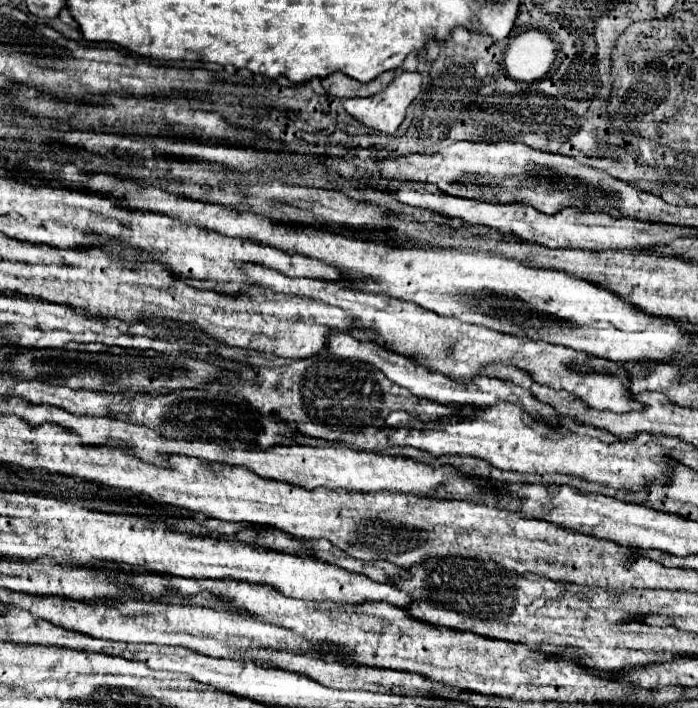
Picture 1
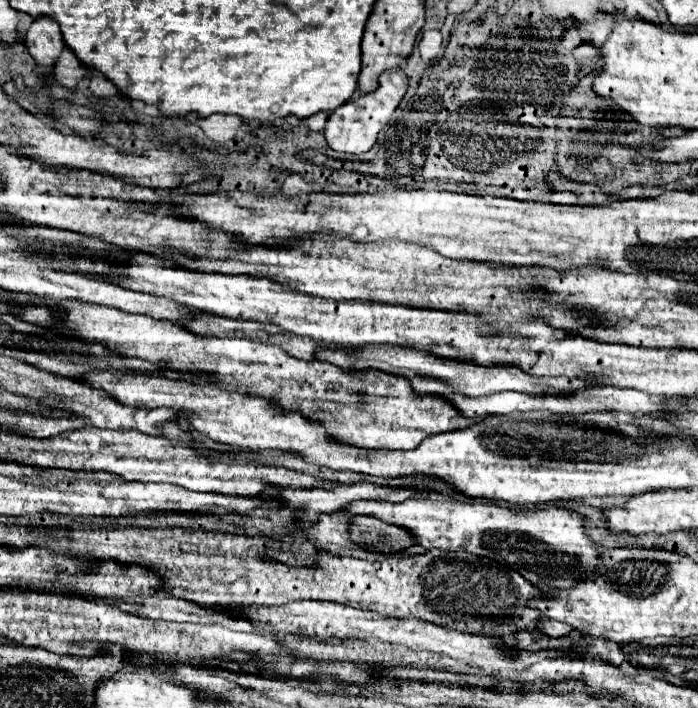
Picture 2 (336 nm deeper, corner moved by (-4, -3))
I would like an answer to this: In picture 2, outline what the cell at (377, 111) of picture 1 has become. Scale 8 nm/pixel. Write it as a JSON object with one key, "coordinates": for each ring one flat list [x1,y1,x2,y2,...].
{"coordinates":[[387,69,379,77,377,91,373,91,369,95,361,95,361,97,353,99,351,103,341,105,339,109,335,109,329,115,329,121,325,125,325,137,327,137,329,147,335,149,335,151,357,153,357,155,369,151,377,143,379,133,391,121,391,115,395,113,395,109,399,107,401,99,407,93,407,87,409,87,409,79,407,79,407,75,401,69]]}

